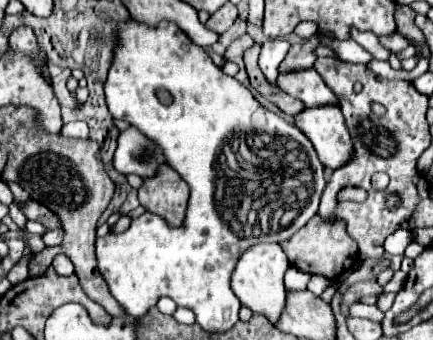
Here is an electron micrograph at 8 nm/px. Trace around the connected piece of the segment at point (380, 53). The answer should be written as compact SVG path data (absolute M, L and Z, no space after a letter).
M354 31L354 33L352 33L352 39L358 41L358 43L360 43L368 53L372 53L376 59L388 61L390 55L392 55L392 51L388 51L388 49L384 49L384 47L380 45L380 41L378 41L378 37L374 37L374 33L360 33L360 31Z

